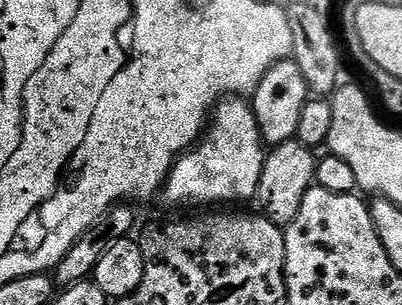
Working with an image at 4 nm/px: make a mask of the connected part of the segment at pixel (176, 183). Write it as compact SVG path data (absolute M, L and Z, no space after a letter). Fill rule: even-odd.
M235 95L229 96L227 99L221 100L219 104L215 106L214 112L210 117L210 124L207 126L206 132L201 136L199 142L192 146L186 153L181 153L180 157L176 161L176 164L172 166L172 170L168 172L168 179L164 182L164 188L162 190L162 197L165 197L172 205L204 205L200 207L224 207L227 201L252 201L255 198L258 191L258 183L262 179L262 167L264 166L264 159L266 156L266 146L264 140L260 138L260 132L258 131L258 123L254 119L252 114L252 106L247 100L241 99Z

